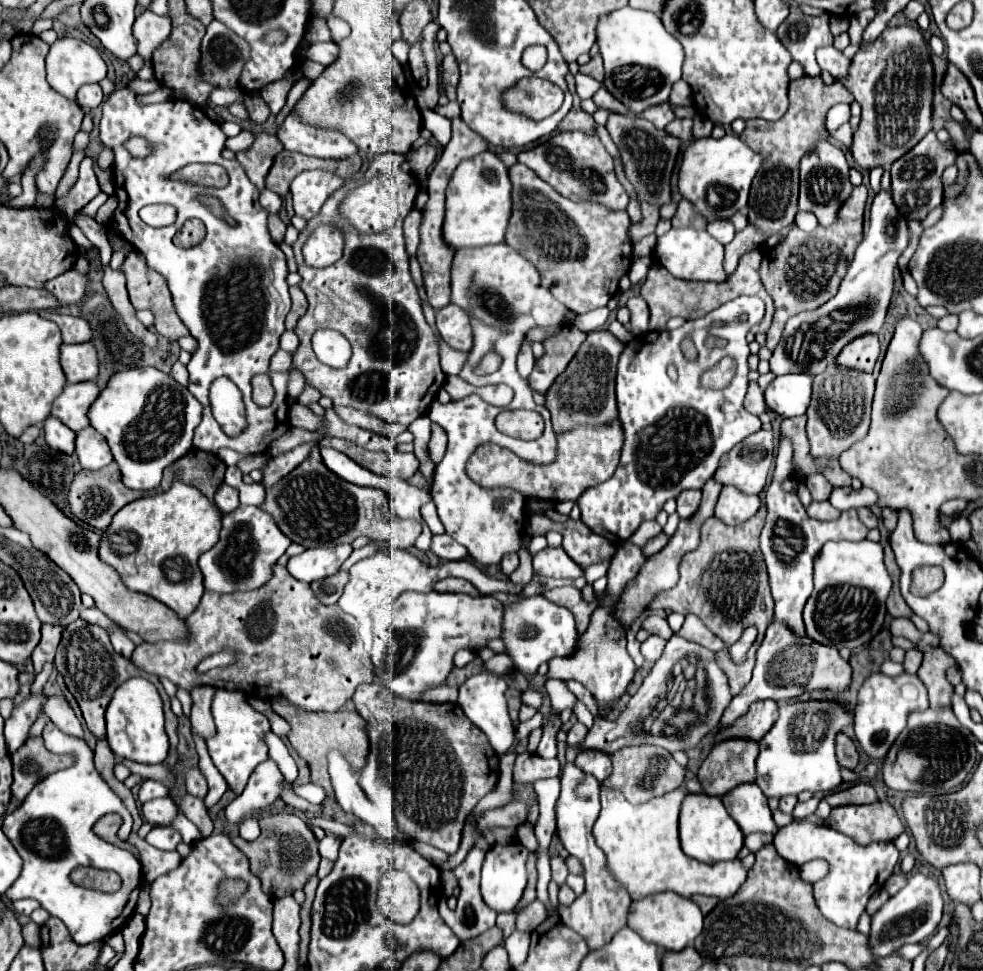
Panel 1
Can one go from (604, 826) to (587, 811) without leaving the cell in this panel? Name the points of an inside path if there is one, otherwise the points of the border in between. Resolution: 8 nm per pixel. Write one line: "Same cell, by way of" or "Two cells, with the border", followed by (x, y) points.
Two cells, with the border (601, 787), (601, 810), (598, 819), (594, 822), (594, 826), (592, 826), (592, 836), (596, 844), (607, 856), (608, 868), (618, 879)

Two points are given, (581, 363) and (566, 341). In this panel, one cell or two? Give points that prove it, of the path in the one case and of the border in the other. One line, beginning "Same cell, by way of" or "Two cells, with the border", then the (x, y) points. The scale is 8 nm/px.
Two cells, with the border (545, 395), (553, 381), (568, 367), (570, 360), (574, 358), (580, 346), (586, 340), (587, 334)

